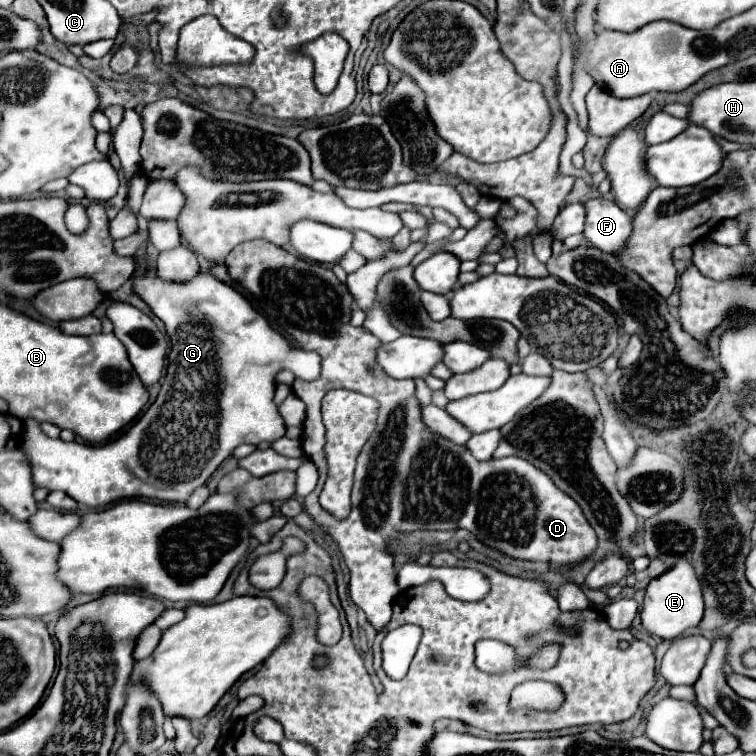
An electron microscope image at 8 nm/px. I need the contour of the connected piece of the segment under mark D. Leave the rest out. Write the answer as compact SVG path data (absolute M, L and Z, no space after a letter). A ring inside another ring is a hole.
M252 240L236 246L226 256L226 266L230 278L240 282L254 296L254 300L258 302L268 320L272 320L276 326L288 332L302 350L316 350L322 356L322 374L318 380L304 382L296 378L292 384L294 394L306 404L306 420L302 426L302 448L320 472L318 486L312 494L304 498L304 506L306 512L316 520L316 524L320 524L338 542L344 562L350 570L348 588L352 594L352 602L366 612L370 624L376 630L382 630L384 624L388 624L392 616L392 602L400 592L394 574L394 558L386 550L388 540L400 532L422 530L422 528L432 528L432 530L466 528L472 534L476 534L484 544L508 556L524 560L554 560L558 564L582 562L596 550L596 532L584 518L580 506L566 492L556 488L556 484L542 470L532 466L528 460L518 456L506 456L500 460L492 458L488 462L480 462L470 454L466 446L456 446L454 442L442 436L430 434L420 416L422 412L420 402L414 396L416 388L414 380L396 380L380 368L380 364L376 362L376 350L382 346L382 342L368 328L350 326L352 294L334 276L330 268L320 264L308 264L306 260L300 260L282 248L268 244L266 240ZM334 388L354 390L364 396L372 396L380 402L378 426L372 438L366 442L362 454L358 456L356 478L352 488L352 512L344 520L334 518L318 502L328 472L324 456L326 428L322 421L321 402L324 394Z

